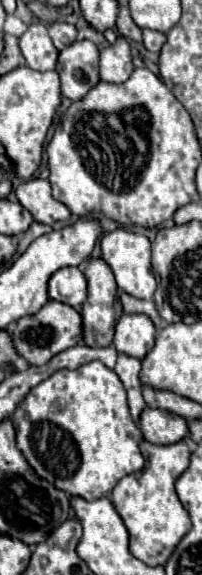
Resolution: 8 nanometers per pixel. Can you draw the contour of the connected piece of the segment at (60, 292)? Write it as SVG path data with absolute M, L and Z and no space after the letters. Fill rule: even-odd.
M60 268L50 278L48 294L52 300L80 310L86 300L86 276L78 268Z

